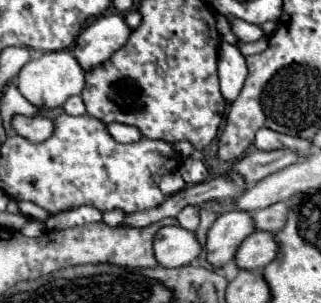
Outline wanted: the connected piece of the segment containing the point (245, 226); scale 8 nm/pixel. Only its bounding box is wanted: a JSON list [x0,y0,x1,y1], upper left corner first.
[207,211,255,267]

